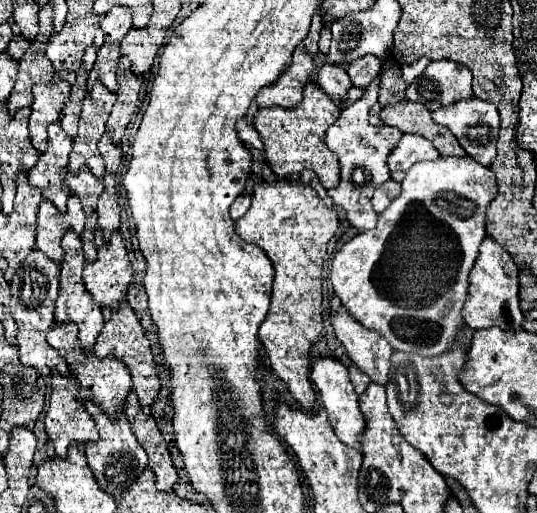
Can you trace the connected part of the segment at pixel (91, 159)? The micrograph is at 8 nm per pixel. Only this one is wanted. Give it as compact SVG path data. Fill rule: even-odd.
M100 80L92 86L82 104L78 134L70 152L70 172L78 172L82 166L88 166L96 178L104 174L104 160L98 152L98 140L104 134L108 114L116 102L116 94L110 92Z

